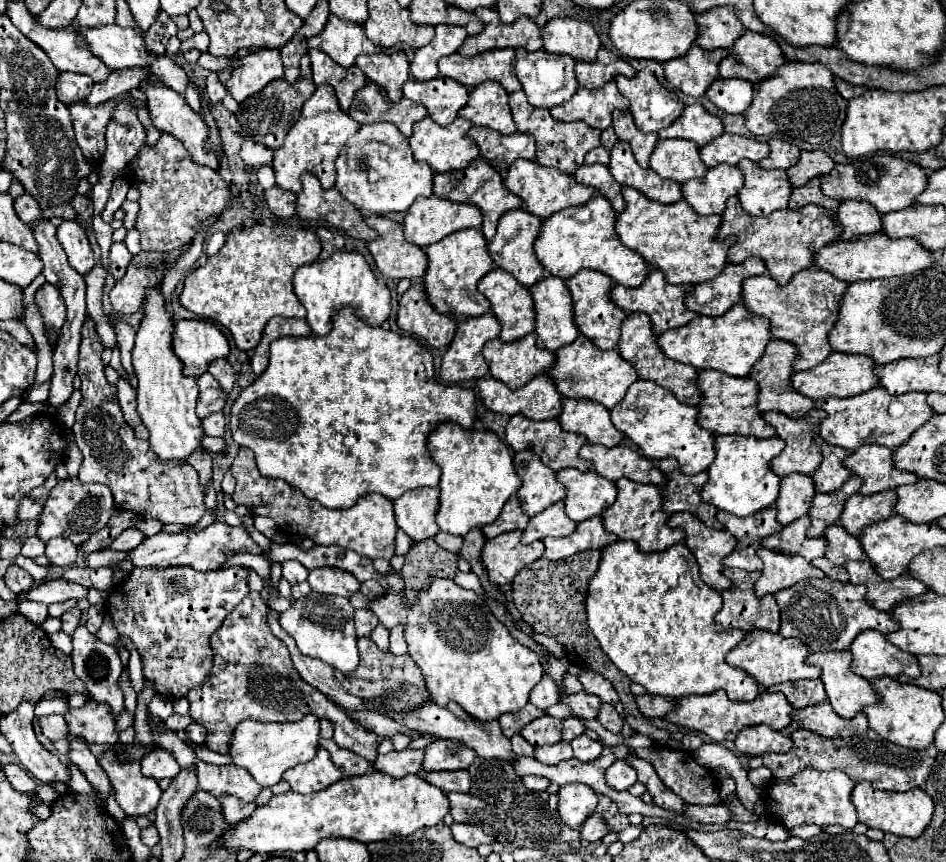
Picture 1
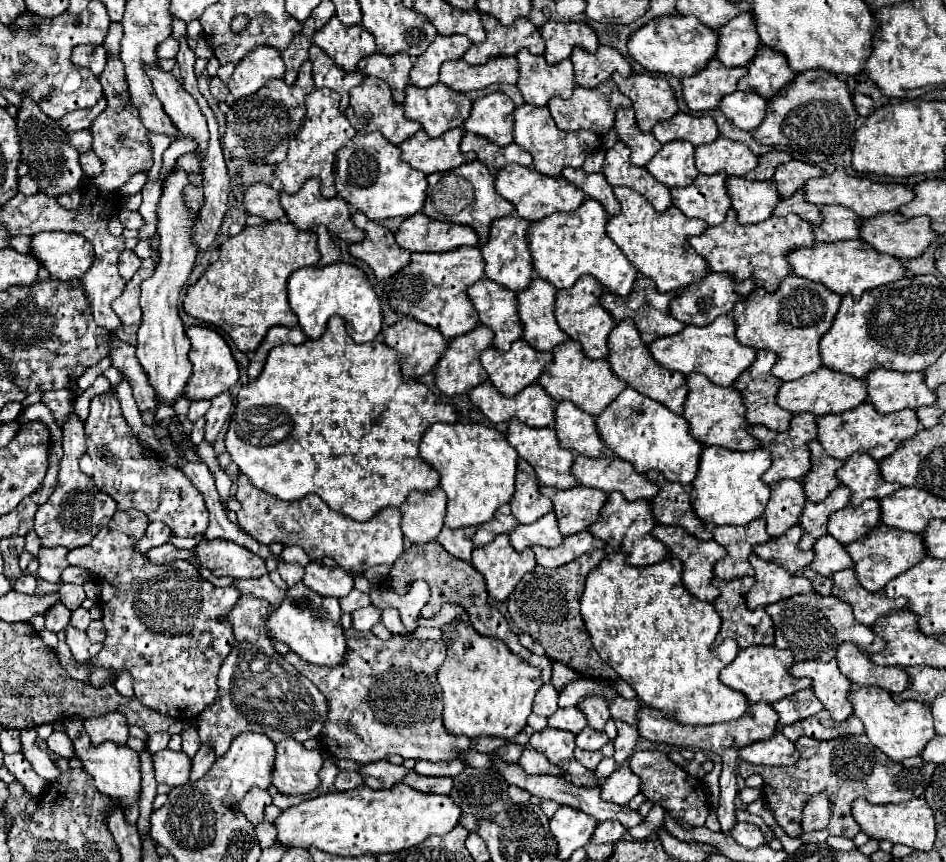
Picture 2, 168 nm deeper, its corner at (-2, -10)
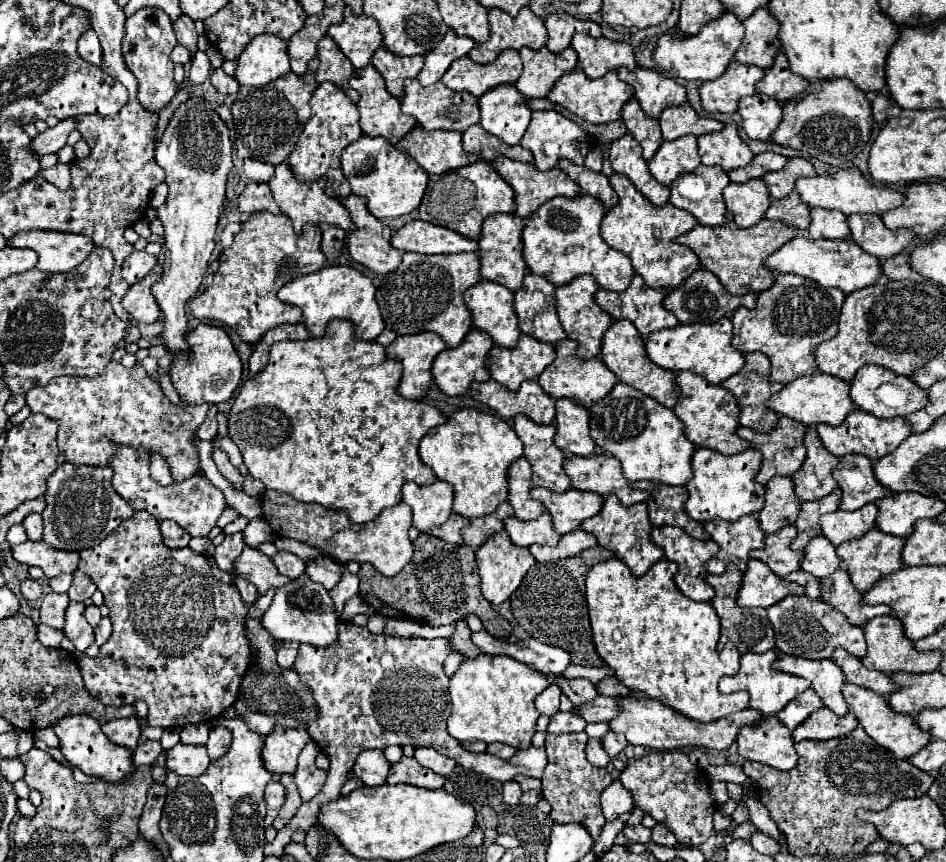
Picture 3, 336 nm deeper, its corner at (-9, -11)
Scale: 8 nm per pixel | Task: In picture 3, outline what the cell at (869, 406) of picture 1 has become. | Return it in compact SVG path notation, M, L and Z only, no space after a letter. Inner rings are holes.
M861 410L849 412L845 422L839 426L817 424L817 434L819 434L823 446L837 458L843 458L845 454L863 454L863 456L869 456L871 460L879 460L879 458L891 454L911 432L913 432L913 428L905 418L881 420L881 418L861 412Z

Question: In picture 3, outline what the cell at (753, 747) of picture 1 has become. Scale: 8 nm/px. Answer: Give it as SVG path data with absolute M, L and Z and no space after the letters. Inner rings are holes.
M767 716L753 728L743 728L737 738L737 748L745 760L755 760L779 770L793 770L799 760L791 732L777 722L775 716Z

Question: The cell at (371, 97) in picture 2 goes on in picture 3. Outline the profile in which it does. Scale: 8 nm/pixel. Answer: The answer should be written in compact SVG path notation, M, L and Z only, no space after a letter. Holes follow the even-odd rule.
M367 66L367 68L361 68L361 70L355 70L353 78L349 80L351 88L355 88L361 96L361 100L357 102L357 108L359 108L359 124L361 124L361 130L363 134L367 136L383 136L385 140L389 140L391 144L397 144L403 136L407 136L413 126L417 124L417 120L413 120L413 116L405 116L401 112L401 104L395 96L391 96L385 88L385 82L383 82L383 76L373 68L373 66Z

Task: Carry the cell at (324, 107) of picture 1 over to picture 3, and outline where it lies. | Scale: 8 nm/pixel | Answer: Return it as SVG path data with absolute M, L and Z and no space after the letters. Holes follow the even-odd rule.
M319 84L317 90L311 96L311 118L305 124L299 142L295 144L295 150L289 156L289 166L293 170L293 176L299 182L311 182L311 180L319 180L323 176L329 178L327 182L327 192L329 196L335 198L345 198L351 194L351 188L341 172L341 152L355 142L361 136L361 128L359 128L359 112L357 106L341 92L335 88L335 84Z

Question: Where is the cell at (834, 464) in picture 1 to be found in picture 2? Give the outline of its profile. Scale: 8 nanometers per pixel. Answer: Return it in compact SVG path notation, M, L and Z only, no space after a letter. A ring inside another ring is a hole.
M812 449L812 467L808 471L808 475L804 475L804 479L800 479L800 483L804 485L804 493L810 501L818 503L822 501L830 491L834 491L840 481L836 479L836 469L842 467L840 459L834 459L830 455L824 455L824 451L820 453L818 449Z

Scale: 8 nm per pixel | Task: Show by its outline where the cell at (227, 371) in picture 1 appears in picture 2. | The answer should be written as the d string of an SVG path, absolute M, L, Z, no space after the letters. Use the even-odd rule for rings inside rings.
M222 393L218 397L212 399L212 407L208 409L208 413L204 415L206 419L206 431L204 431L204 441L214 445L216 441L216 435L220 433L222 425L226 423L228 415L230 415L230 409L232 409L232 399L228 393Z

